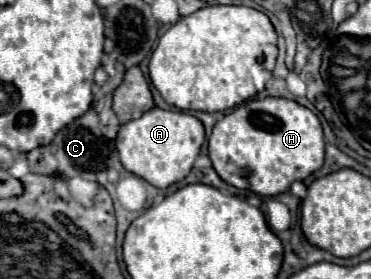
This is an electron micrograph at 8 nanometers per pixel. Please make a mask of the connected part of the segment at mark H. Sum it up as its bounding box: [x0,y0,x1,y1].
[209,99,325,197]

